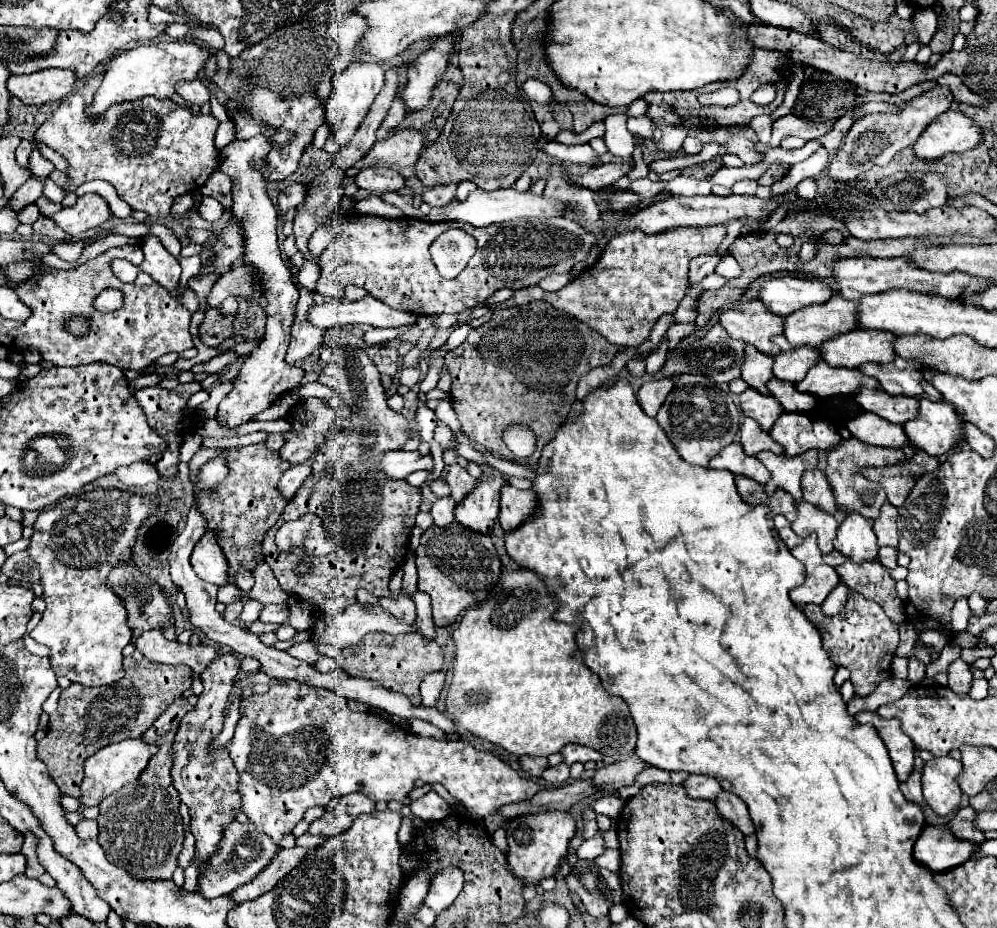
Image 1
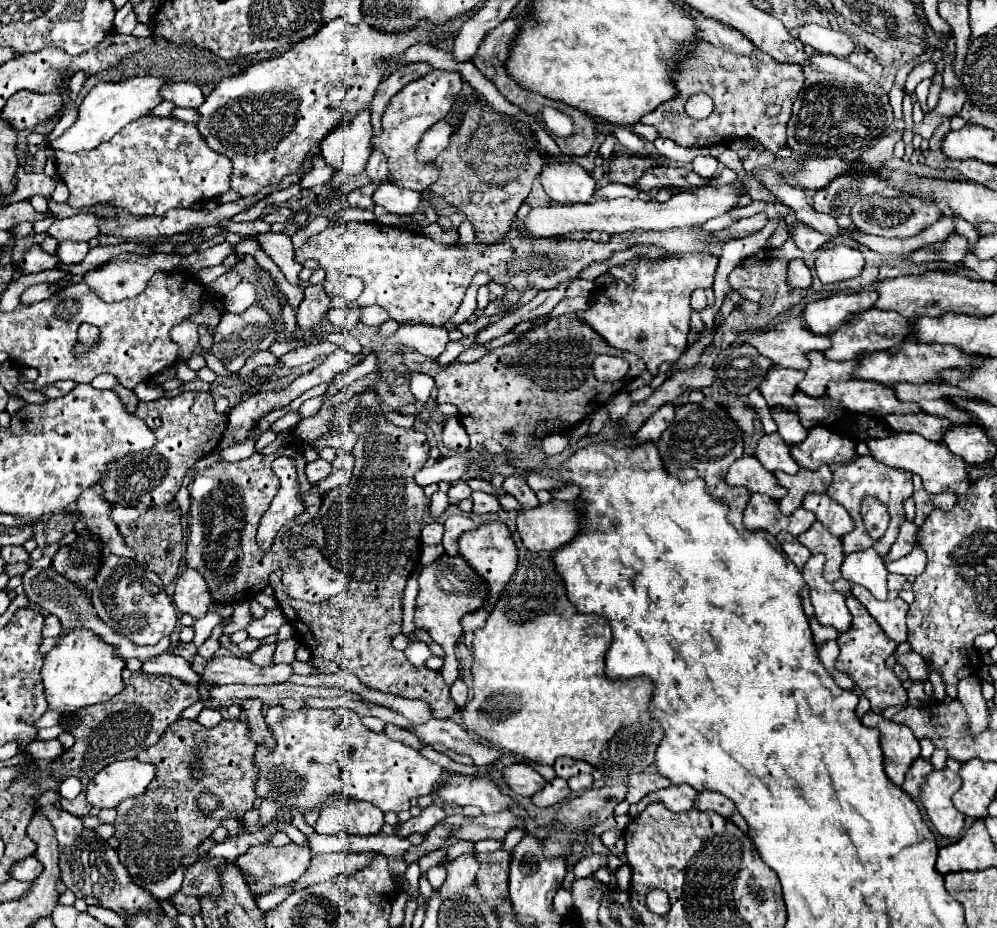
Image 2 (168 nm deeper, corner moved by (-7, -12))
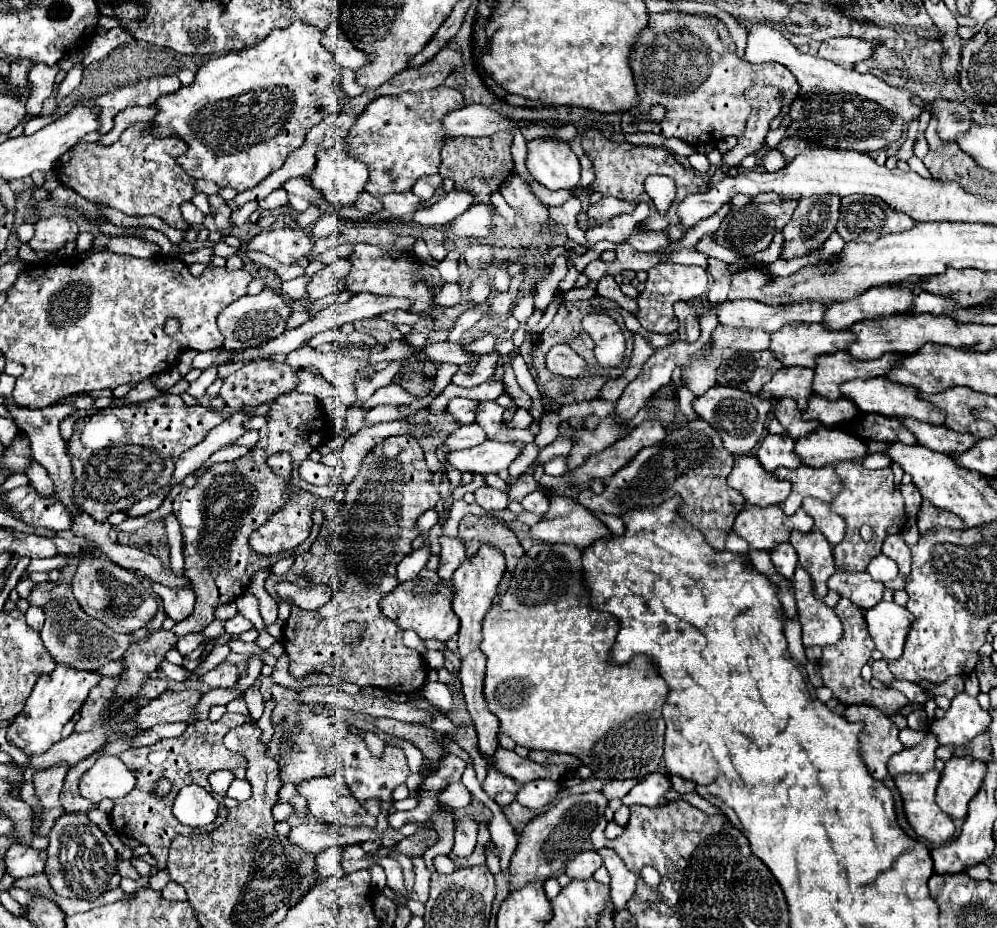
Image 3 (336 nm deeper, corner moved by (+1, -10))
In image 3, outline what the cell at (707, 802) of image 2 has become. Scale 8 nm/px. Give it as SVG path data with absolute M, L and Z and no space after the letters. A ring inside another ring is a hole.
M670 776L670 780L672 780L672 788L678 794L690 794L690 792L696 790L694 782L690 782L690 780L682 780L682 778L676 778L676 776Z

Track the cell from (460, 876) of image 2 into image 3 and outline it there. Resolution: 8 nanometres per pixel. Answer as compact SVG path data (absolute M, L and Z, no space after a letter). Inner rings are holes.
M458 820L452 854L456 858L468 858L476 846L476 836L478 836L478 824L474 820Z

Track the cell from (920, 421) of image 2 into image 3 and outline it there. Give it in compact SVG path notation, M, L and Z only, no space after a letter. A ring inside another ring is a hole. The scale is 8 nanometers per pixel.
M900 418L900 422L916 436L918 444L922 444L934 452L954 454L958 450L970 448L976 442L972 438L972 434L962 434L962 432L950 430L946 426L934 426L934 424L918 422L914 418Z

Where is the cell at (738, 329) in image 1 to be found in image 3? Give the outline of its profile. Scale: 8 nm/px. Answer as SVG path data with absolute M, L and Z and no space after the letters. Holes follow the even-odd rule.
M794 322L772 332L768 350L784 366L804 366L814 368L814 358L818 354L834 354L844 350L854 336L848 330L830 332L820 324Z

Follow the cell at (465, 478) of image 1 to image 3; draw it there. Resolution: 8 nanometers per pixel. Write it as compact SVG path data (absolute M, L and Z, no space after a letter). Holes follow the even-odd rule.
M482 486L474 492L476 504L480 504L484 510L504 510L508 504L508 494L490 486Z

